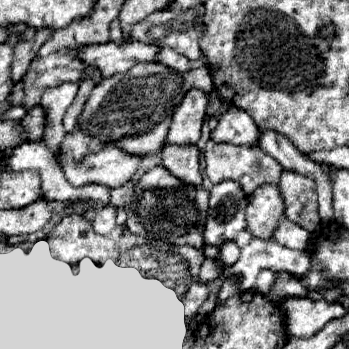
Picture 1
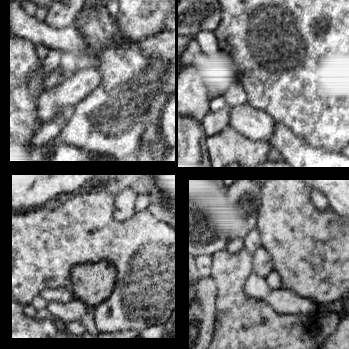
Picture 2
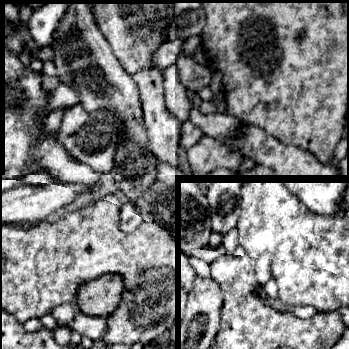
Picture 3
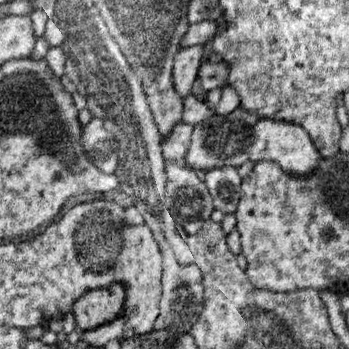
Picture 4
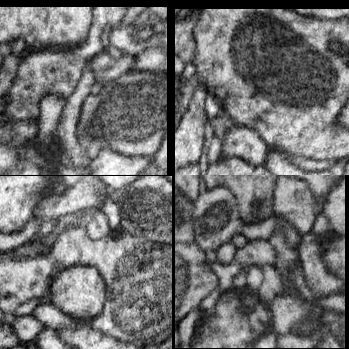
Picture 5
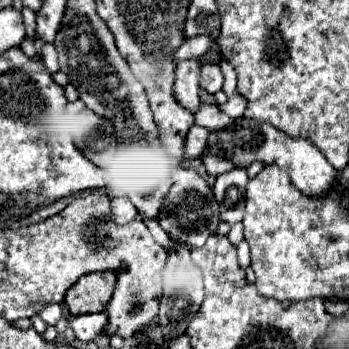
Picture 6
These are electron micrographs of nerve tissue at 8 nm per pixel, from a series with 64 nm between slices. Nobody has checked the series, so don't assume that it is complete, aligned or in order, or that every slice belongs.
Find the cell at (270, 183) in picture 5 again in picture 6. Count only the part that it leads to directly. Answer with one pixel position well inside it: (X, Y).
(215, 165)

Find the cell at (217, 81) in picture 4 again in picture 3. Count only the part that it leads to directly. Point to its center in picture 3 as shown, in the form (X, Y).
(195, 77)

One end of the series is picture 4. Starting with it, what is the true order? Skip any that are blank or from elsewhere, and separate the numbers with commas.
4, 6, 3, 2, 1, 5

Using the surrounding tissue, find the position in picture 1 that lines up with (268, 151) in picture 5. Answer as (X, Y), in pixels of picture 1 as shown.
(268, 138)

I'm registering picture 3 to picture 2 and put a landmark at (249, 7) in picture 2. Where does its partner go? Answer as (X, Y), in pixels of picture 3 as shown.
(232, 15)

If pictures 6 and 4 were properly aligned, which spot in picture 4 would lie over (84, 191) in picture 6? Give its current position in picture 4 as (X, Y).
(89, 197)

